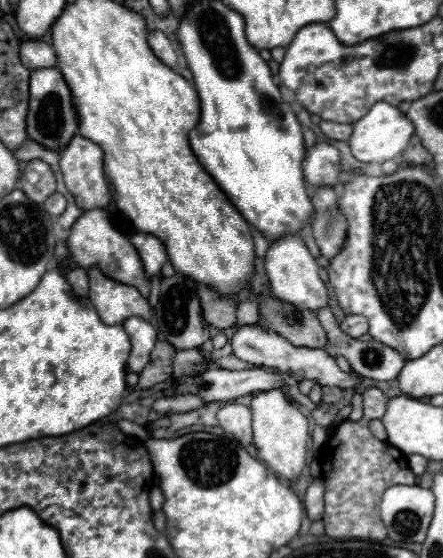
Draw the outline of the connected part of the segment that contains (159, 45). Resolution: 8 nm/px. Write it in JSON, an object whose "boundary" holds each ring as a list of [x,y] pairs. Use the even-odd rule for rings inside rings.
{"boundary":[[[151,30],[149,32],[149,46],[153,50],[153,54],[165,62],[167,66],[175,66],[177,62],[177,52],[173,48],[173,44],[169,42],[169,38],[161,32],[161,30]]]}

